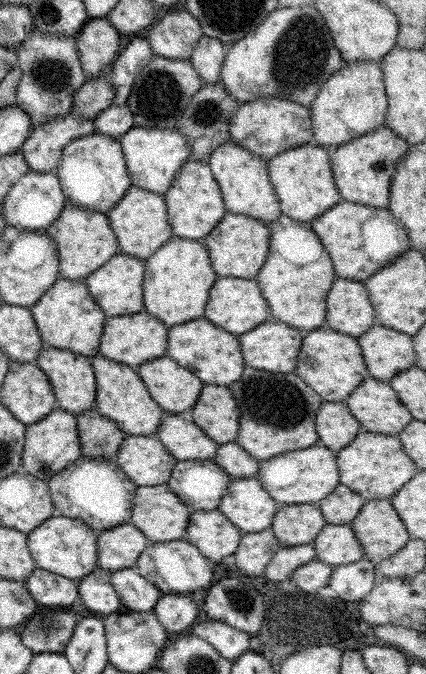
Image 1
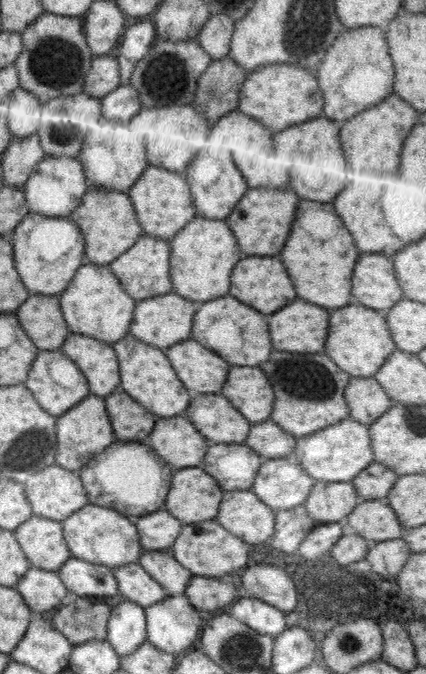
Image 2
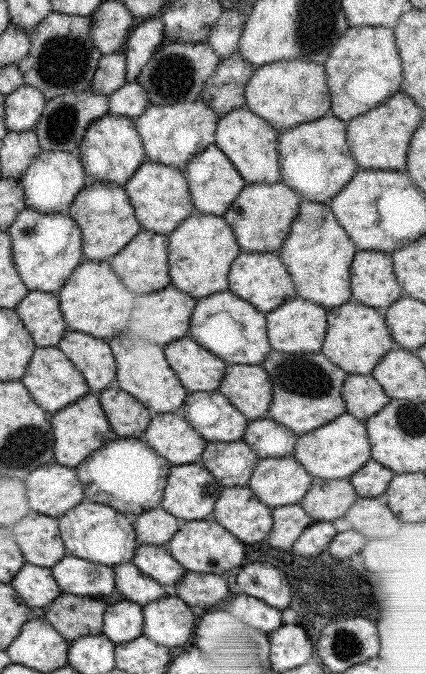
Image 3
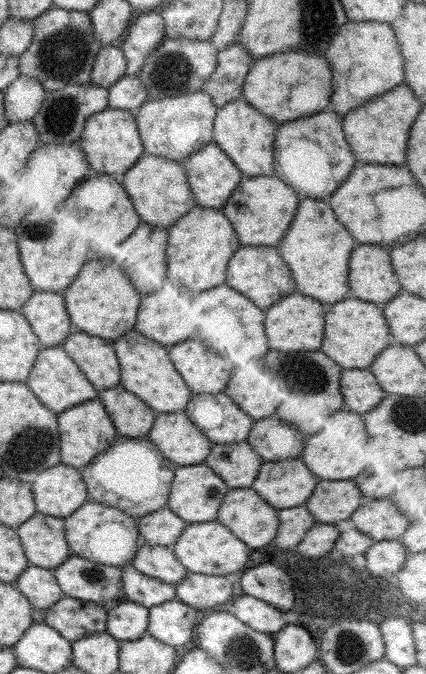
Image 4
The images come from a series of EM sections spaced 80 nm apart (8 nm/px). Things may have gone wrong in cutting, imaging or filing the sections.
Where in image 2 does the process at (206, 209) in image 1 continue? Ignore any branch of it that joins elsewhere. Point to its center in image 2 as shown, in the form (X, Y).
(216, 186)

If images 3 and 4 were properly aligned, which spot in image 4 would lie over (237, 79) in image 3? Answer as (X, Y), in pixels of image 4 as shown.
(233, 76)

